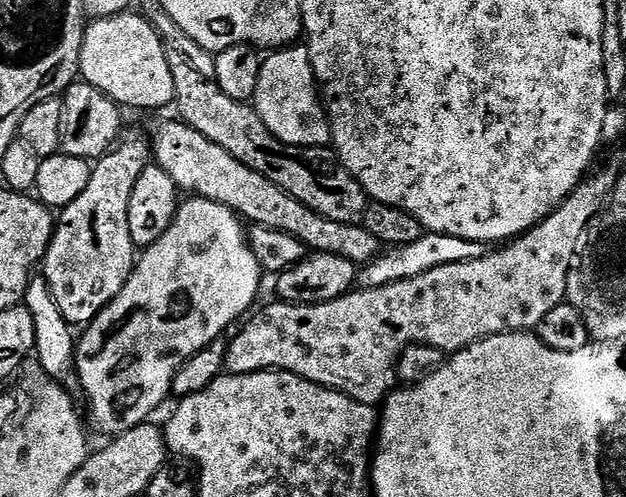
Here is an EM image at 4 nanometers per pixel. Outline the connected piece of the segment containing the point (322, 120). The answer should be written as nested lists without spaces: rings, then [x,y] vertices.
[[[307,47],[278,48],[263,57],[254,107],[264,125],[282,142],[307,148],[318,148],[332,143],[332,127],[328,124],[328,114],[318,91]]]

